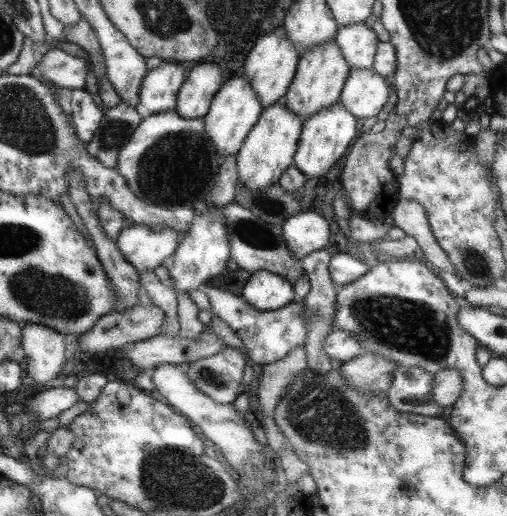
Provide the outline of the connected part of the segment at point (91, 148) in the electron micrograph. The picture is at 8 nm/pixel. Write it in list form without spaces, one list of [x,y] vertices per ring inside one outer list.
[[[102,119],[92,137],[85,144],[85,150],[102,165],[116,169],[118,152],[130,141],[132,127]]]

